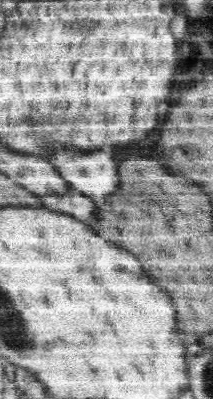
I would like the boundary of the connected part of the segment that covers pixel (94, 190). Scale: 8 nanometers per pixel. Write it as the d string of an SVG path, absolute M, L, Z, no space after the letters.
M111 146L87 156L63 152L57 160L51 162L56 164L75 192L91 197L98 203L113 197L121 188L119 162L115 160Z

